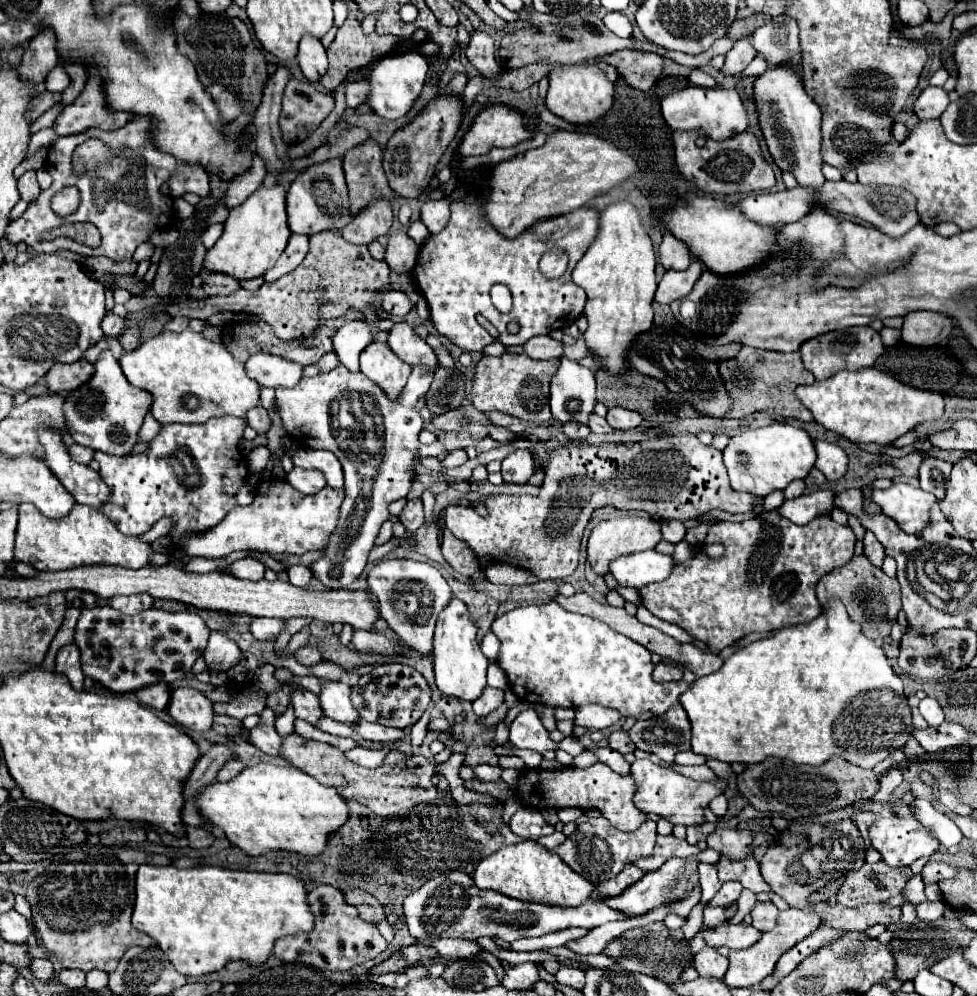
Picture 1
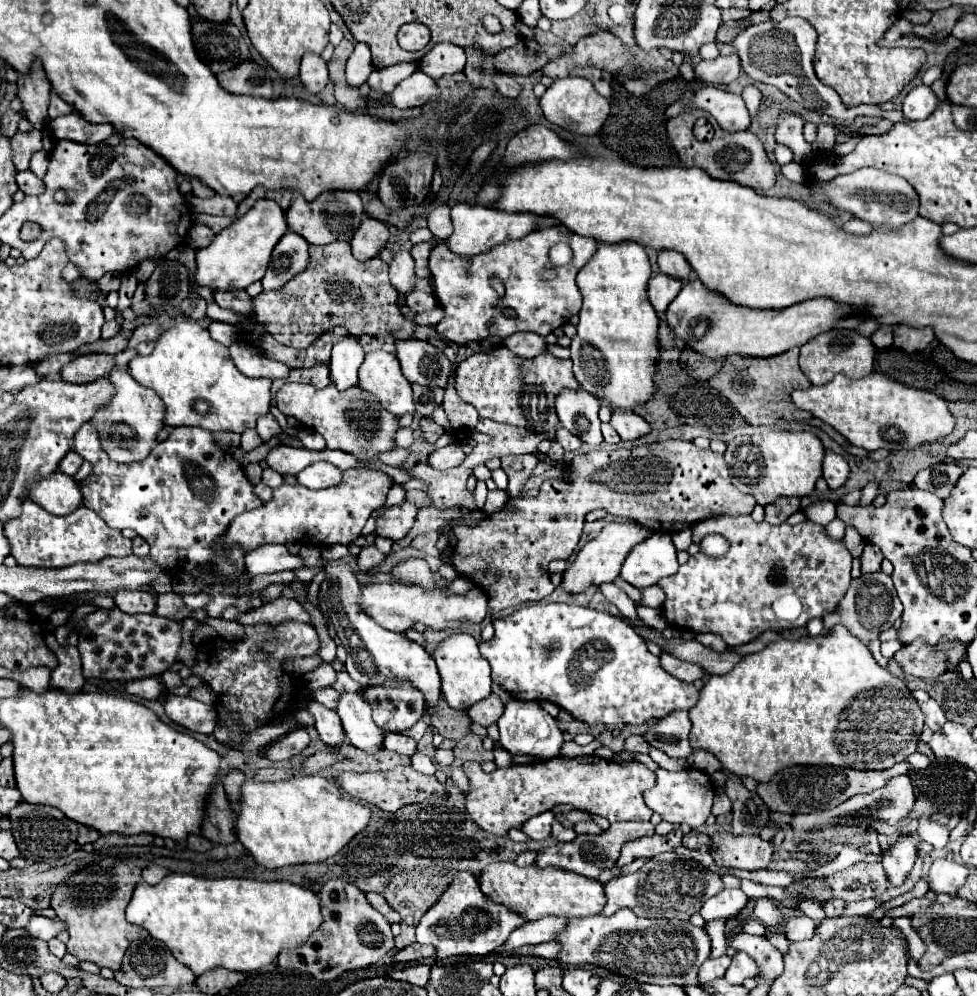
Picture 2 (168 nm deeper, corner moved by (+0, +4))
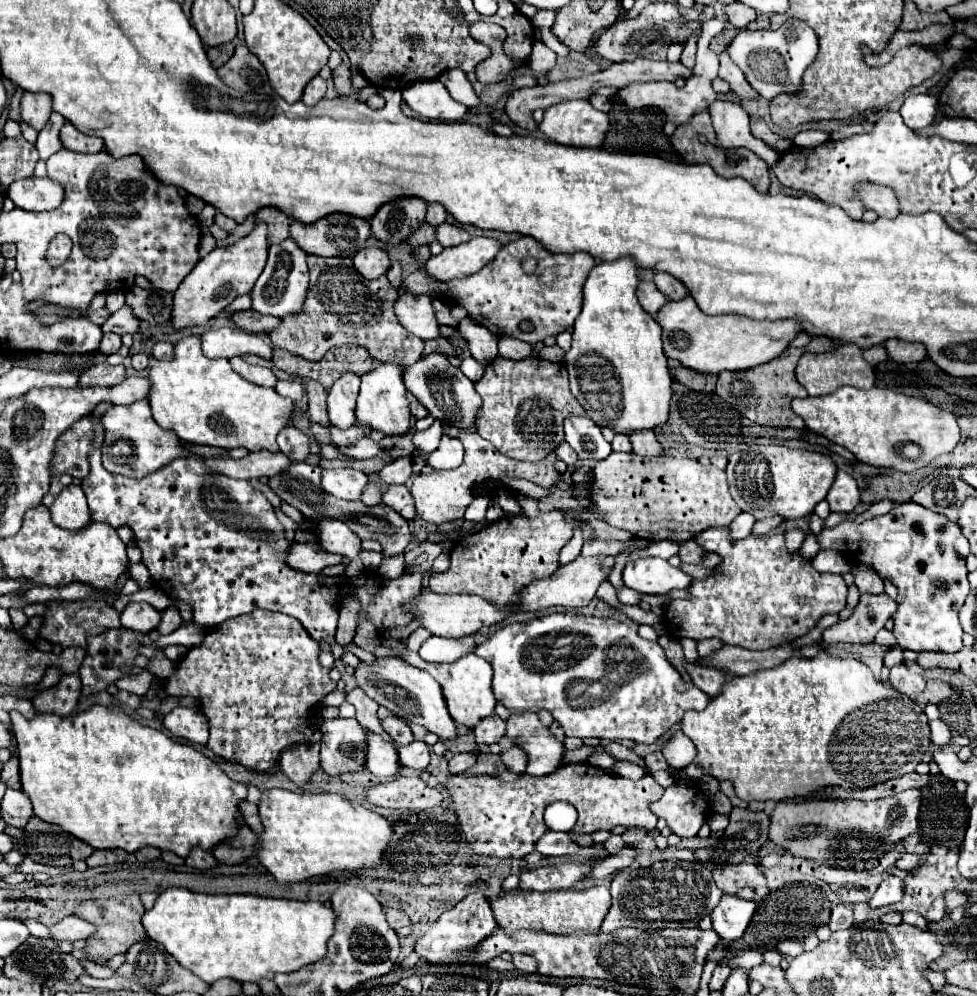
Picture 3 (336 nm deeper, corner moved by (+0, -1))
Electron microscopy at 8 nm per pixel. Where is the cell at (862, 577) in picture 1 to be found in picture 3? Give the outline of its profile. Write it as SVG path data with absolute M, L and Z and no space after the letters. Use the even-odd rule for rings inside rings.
M864 594L848 620L824 630L826 644L870 644L886 620L894 614L896 602L886 594Z

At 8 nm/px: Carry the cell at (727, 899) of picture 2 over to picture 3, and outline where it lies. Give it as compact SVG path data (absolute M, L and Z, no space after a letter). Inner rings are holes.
M722 896L720 904L712 910L712 924L722 940L738 940L746 932L756 904L738 896Z

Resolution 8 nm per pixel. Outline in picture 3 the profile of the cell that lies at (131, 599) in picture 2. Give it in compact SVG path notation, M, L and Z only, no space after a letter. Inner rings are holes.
M130 602L122 612L122 626L136 632L152 632L160 624L162 614L144 602Z

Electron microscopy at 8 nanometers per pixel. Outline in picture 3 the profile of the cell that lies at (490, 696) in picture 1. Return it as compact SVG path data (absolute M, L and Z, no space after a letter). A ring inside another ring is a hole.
M496 714L490 716L490 718L484 718L474 728L474 736L476 736L476 742L478 744L494 744L494 742L500 742L500 738L504 734L506 734L506 722L502 718L498 718Z

